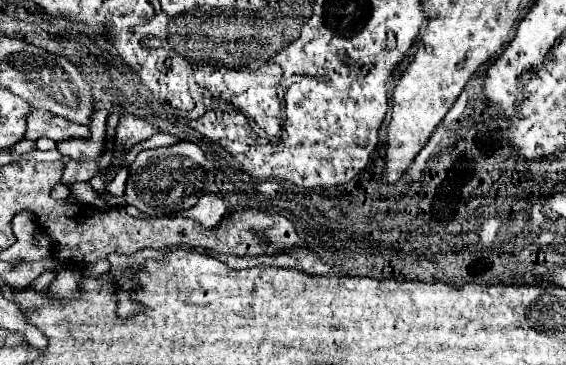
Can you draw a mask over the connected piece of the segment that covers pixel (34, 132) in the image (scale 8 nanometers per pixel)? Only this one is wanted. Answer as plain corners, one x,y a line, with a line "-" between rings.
33,108
27,114
27,138
29,140
39,140
43,136
47,136
55,142
67,140
67,138
87,138
89,128
81,126
81,124
75,124
71,120
65,120
57,114

